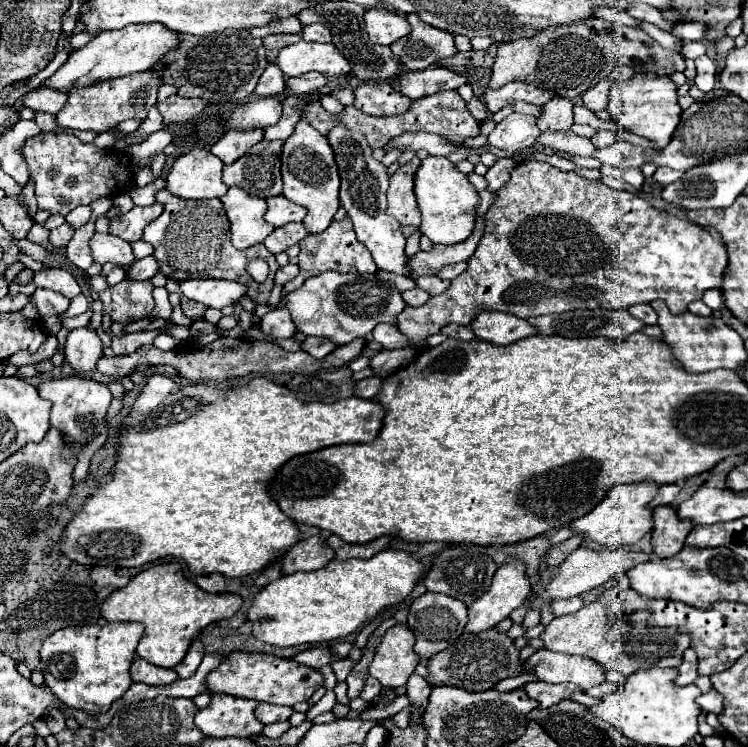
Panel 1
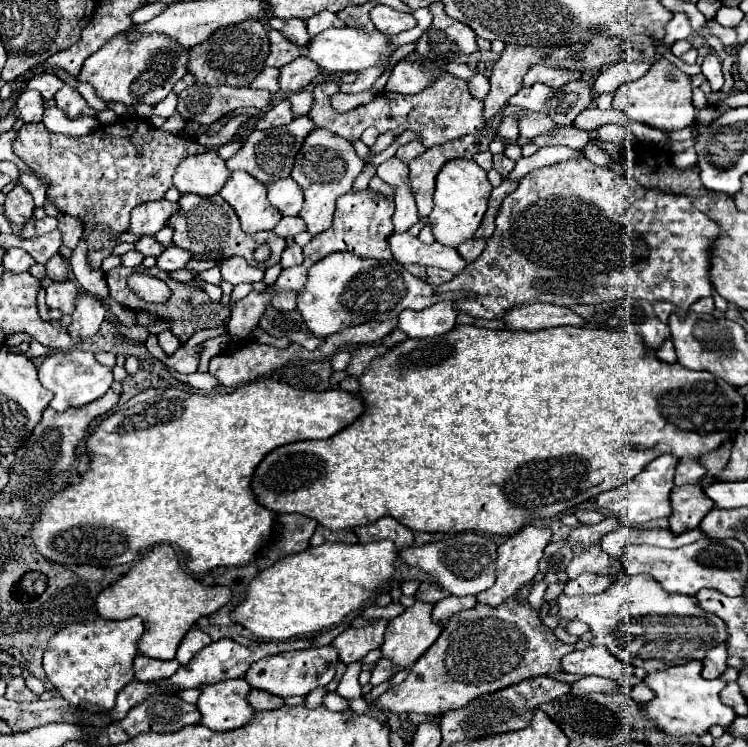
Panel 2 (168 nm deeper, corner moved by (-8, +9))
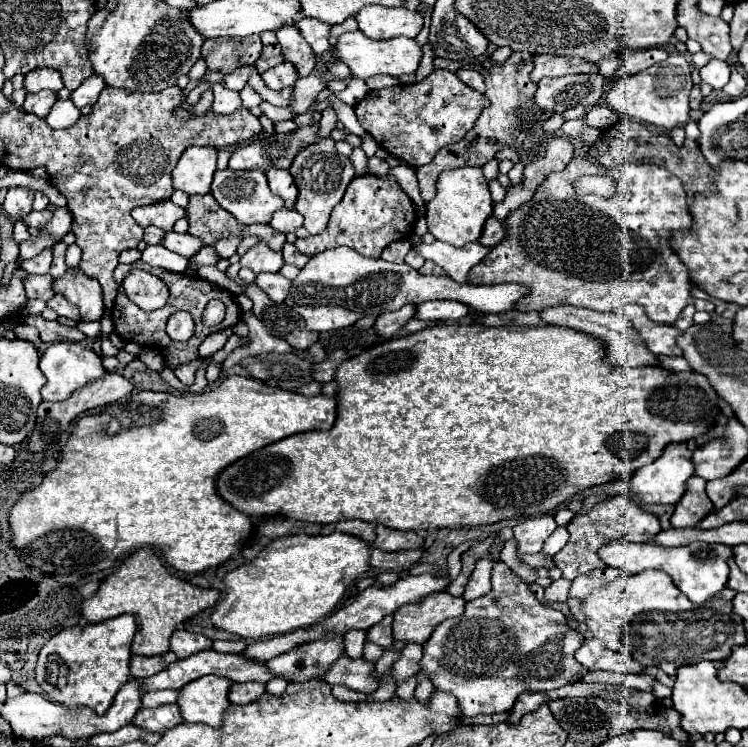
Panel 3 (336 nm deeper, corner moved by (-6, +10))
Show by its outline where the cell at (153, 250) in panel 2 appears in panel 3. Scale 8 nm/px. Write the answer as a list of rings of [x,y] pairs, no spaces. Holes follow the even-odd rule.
[[[172,231],[172,233],[166,233],[164,247],[178,253],[178,255],[182,255],[182,257],[186,257],[186,259],[190,259],[194,253],[198,253],[198,249],[206,247],[206,243],[198,237],[194,237],[194,235],[188,235],[188,233],[180,235],[180,233]]]

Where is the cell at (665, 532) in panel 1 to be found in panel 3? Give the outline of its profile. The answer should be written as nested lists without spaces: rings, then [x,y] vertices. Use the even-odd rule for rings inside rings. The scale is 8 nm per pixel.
[[[692,477],[688,481],[688,489],[684,497],[678,501],[674,515],[672,515],[672,527],[696,527],[710,511],[712,501],[706,495],[706,479]]]

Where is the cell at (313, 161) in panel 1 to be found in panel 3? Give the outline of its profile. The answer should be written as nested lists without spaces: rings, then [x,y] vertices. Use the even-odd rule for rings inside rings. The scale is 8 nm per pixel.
[[[328,137],[320,143],[308,145],[302,153],[298,153],[296,159],[292,161],[290,173],[298,185],[298,191],[300,191],[294,209],[304,217],[304,227],[308,229],[308,233],[318,235],[326,229],[332,209],[340,203],[348,183],[354,179],[354,165],[350,163],[348,157],[340,155],[334,149],[334,141]]]

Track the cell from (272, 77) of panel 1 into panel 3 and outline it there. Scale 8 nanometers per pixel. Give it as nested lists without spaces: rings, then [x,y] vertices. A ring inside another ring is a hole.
[[[238,67],[238,69],[234,69],[234,73],[224,75],[224,79],[222,79],[220,83],[222,83],[222,87],[226,87],[226,89],[240,91],[240,89],[248,83],[248,77],[250,77],[252,71],[256,71],[256,67]]]

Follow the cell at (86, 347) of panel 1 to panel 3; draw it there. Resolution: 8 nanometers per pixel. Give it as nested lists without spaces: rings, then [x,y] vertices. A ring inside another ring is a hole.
[[[78,267],[68,269],[62,277],[54,279],[54,293],[60,293],[74,303],[80,309],[82,321],[100,321],[104,313],[102,289],[94,277],[86,277]]]

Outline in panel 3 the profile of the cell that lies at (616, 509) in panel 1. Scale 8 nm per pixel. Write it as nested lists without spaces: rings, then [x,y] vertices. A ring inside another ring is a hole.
[[[670,443],[662,455],[638,469],[632,479],[634,493],[644,503],[674,505],[686,491],[688,479],[694,475],[694,465],[690,461],[688,443]]]

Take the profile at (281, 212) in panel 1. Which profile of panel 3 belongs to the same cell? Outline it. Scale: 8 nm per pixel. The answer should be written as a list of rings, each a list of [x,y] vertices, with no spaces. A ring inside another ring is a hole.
[[[268,169],[266,177],[268,177],[268,183],[270,183],[270,189],[286,201],[286,207],[288,209],[294,207],[296,197],[298,197],[298,189],[294,185],[290,171],[288,169]]]

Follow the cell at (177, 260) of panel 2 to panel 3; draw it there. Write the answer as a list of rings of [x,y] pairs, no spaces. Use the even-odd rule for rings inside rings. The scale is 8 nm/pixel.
[[[204,247],[200,253],[190,257],[190,263],[196,263],[198,267],[202,267],[202,265],[216,265],[218,261],[220,261],[220,257],[218,257],[214,247]]]

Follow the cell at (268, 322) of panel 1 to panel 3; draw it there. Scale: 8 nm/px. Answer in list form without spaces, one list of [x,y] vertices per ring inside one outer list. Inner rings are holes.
[[[260,273],[254,283],[276,303],[282,303],[290,289],[290,281],[280,273]]]

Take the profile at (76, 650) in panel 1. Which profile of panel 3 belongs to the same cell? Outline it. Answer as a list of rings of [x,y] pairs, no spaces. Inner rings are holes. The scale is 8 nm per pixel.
[[[118,615],[114,619],[68,627],[54,635],[42,649],[36,661],[36,681],[50,701],[70,709],[88,707],[104,715],[114,701],[118,689],[130,679],[130,643],[136,633],[132,615]]]

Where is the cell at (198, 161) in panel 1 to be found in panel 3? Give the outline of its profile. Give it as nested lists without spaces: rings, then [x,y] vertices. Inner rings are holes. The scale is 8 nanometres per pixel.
[[[214,147],[186,149],[172,171],[174,189],[180,189],[188,195],[206,195],[216,171],[216,157],[218,149]]]

